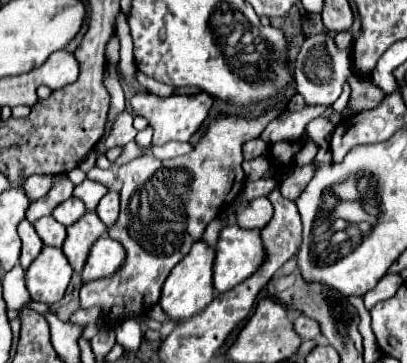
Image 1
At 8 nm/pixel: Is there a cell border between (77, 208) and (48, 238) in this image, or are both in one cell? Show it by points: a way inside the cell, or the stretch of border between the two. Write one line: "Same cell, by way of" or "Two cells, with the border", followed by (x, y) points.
Two cells, with the border (52, 216), (57, 221), (59, 221), (61, 225), (65, 225), (66, 228)

